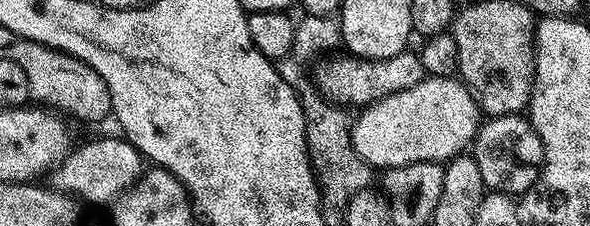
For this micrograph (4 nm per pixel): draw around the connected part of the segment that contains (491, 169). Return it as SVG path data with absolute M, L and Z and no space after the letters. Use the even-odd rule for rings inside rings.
M522 113L506 114L500 118L488 117L475 136L473 157L477 160L477 168L481 168L484 187L497 194L522 196L539 179L539 172L543 169L543 145L530 121Z

